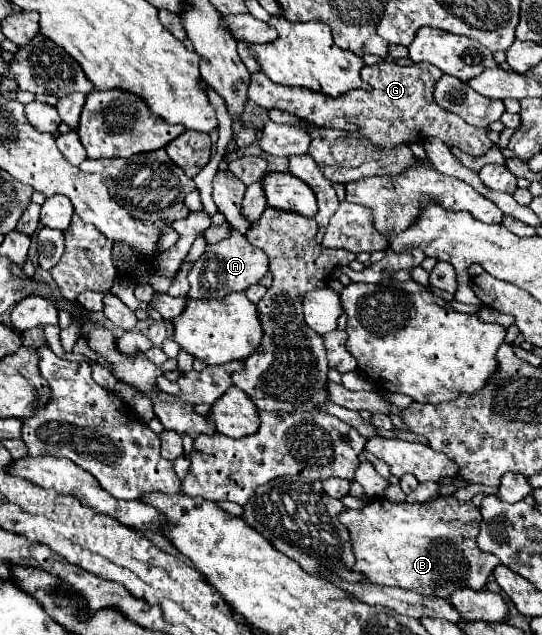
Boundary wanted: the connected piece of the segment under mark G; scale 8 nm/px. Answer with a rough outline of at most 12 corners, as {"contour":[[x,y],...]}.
{"contour":[[431,63],[363,67],[371,91],[331,99],[255,73],[249,99],[375,145],[493,143],[433,101]]}

